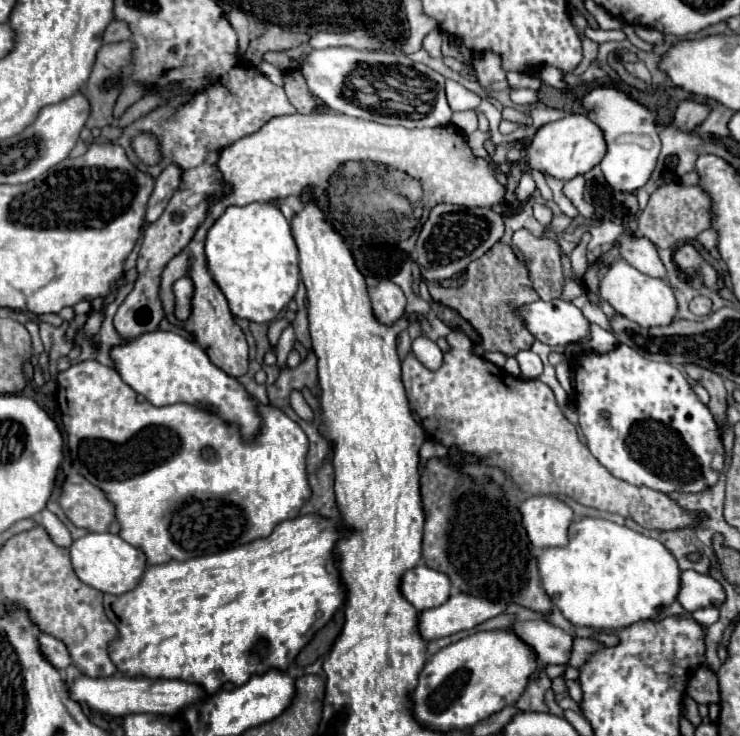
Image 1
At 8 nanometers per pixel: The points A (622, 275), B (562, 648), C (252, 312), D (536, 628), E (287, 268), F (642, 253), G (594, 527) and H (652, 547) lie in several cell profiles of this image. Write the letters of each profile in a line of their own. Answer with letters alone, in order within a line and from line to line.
A
B D
C E
F
G H

